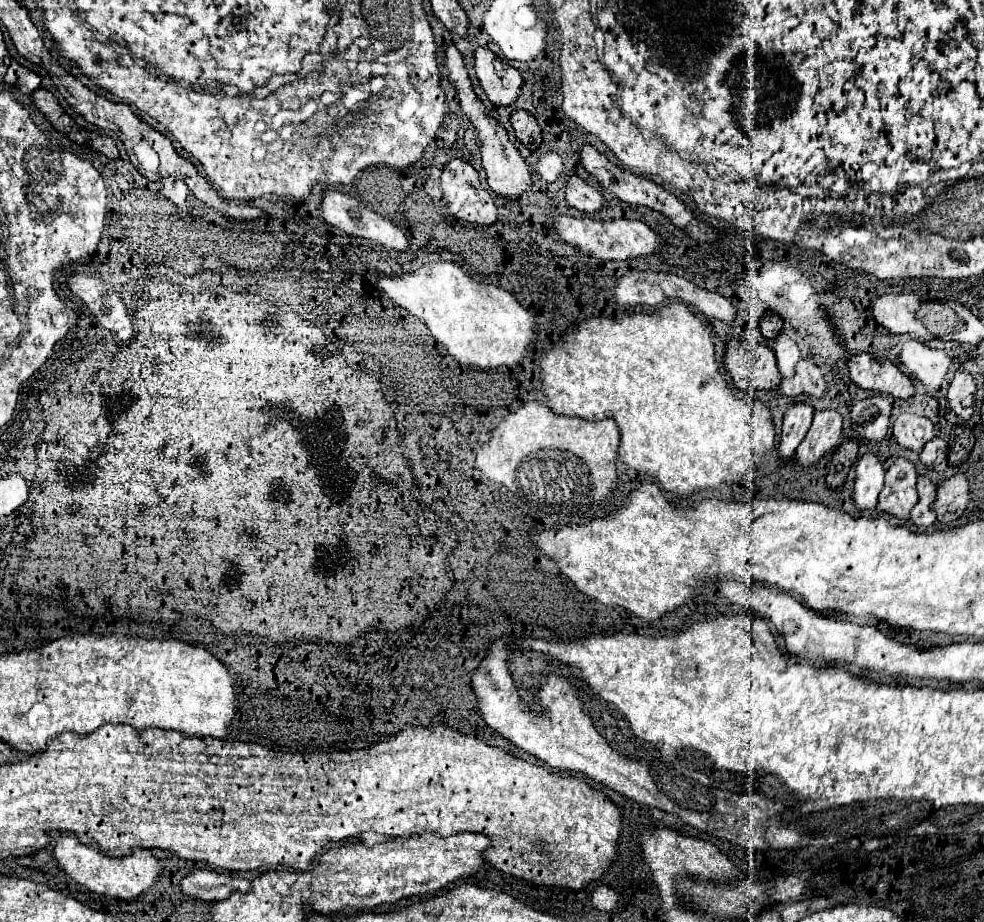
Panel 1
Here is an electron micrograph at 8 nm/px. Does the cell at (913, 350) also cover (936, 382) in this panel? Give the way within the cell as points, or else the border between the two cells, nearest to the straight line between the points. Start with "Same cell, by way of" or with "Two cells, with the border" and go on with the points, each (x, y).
Same cell, by way of (926, 365)

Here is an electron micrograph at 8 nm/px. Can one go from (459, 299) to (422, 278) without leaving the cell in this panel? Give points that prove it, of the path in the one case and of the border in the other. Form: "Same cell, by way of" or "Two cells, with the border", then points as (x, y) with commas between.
Same cell, by way of (440, 293)

